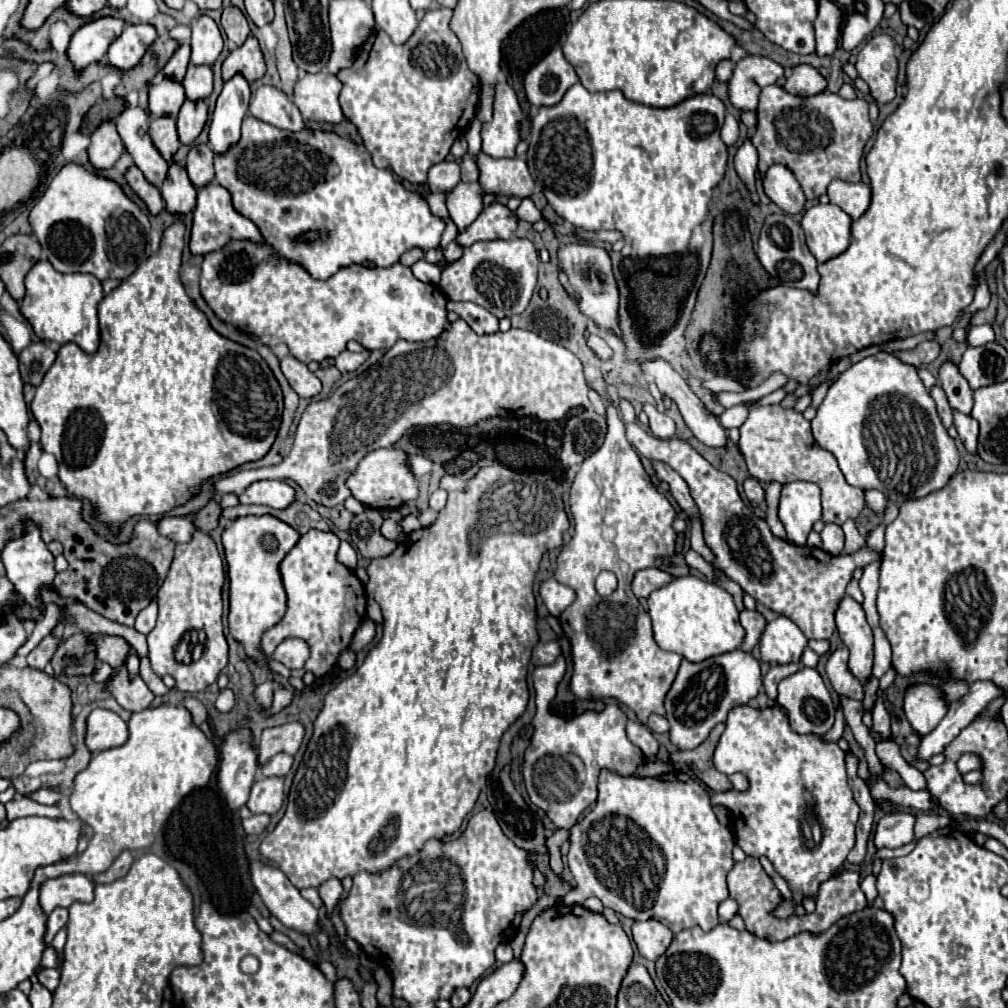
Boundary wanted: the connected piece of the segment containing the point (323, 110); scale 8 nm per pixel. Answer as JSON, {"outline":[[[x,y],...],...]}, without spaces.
{"outline":[[[305,73],[295,85],[293,103],[305,121],[341,123],[343,111],[339,105],[341,81],[329,73]]]}

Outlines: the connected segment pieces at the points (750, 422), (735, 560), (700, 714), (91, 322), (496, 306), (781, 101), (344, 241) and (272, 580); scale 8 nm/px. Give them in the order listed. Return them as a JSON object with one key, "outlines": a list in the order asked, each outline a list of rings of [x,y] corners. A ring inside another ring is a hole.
{"outlines":[[[[763,405],[751,409],[747,421],[741,427],[741,439],[739,439],[741,451],[745,455],[747,467],[751,477],[755,477],[761,483],[791,483],[791,481],[811,481],[819,485],[821,499],[823,499],[823,521],[825,523],[837,523],[843,525],[847,519],[857,519],[861,513],[865,499],[863,491],[857,487],[851,487],[833,453],[821,449],[817,441],[813,439],[811,425],[803,417],[803,413],[795,409],[783,409],[781,405]]],[[[625,423],[625,431],[627,431],[629,443],[637,449],[637,453],[641,451],[643,457],[667,463],[669,467],[673,467],[687,481],[691,497],[693,497],[693,501],[695,501],[695,505],[699,509],[705,543],[715,555],[711,565],[715,569],[723,571],[731,581],[739,583],[741,589],[745,593],[749,593],[755,601],[759,601],[761,605],[765,605],[767,609],[775,611],[777,615],[789,617],[805,633],[807,639],[829,639],[833,635],[833,631],[835,631],[837,605],[839,605],[841,597],[845,597],[845,587],[849,585],[849,581],[853,577],[853,571],[855,569],[863,569],[865,565],[869,565],[873,561],[879,561],[881,555],[877,551],[871,551],[867,545],[863,545],[859,551],[855,551],[851,555],[831,555],[831,553],[825,553],[819,547],[807,547],[807,545],[799,547],[799,545],[793,545],[793,543],[789,543],[785,539],[777,539],[771,533],[767,521],[757,517],[743,503],[743,499],[739,497],[739,491],[737,491],[737,483],[727,473],[721,473],[711,463],[707,463],[695,449],[689,447],[689,443],[679,441],[679,439],[657,439],[657,437],[651,437],[637,423]]],[[[735,649],[717,657],[709,657],[701,663],[681,661],[679,673],[665,697],[667,721],[671,725],[671,743],[679,749],[695,749],[705,741],[717,723],[727,719],[729,709],[737,705],[747,705],[749,699],[757,697],[761,691],[761,669],[751,653]]],[[[39,261],[25,277],[27,293],[21,301],[21,313],[31,323],[41,341],[57,341],[59,345],[77,343],[85,353],[95,353],[99,347],[97,305],[103,299],[101,281],[93,275],[63,275],[49,261]]],[[[529,239],[477,241],[465,247],[463,257],[443,271],[439,289],[451,301],[473,301],[503,319],[525,311],[537,285],[537,267],[539,257]]],[[[769,85],[761,91],[759,97],[759,107],[757,107],[757,133],[751,137],[751,143],[755,145],[759,153],[759,173],[765,175],[765,171],[773,163],[785,165],[795,179],[799,181],[803,193],[807,199],[819,199],[823,193],[827,193],[827,185],[833,179],[849,181],[849,183],[859,183],[861,181],[861,171],[859,163],[863,157],[865,143],[873,135],[873,125],[867,115],[867,101],[865,99],[853,99],[847,101],[835,93],[819,93],[811,97],[799,97],[787,93],[781,85]]],[[[247,115],[243,119],[243,129],[241,129],[241,139],[237,145],[233,145],[225,155],[217,155],[215,157],[215,181],[219,185],[223,185],[231,197],[233,197],[233,207],[247,219],[251,219],[261,235],[265,237],[265,241],[285,259],[289,259],[291,263],[297,263],[301,267],[307,269],[307,273],[313,277],[313,279],[329,279],[331,275],[335,275],[339,269],[343,267],[349,267],[349,265],[361,265],[363,261],[371,261],[375,267],[389,267],[389,265],[395,265],[399,263],[399,257],[409,251],[409,249],[421,249],[421,251],[429,251],[429,249],[437,249],[439,247],[439,241],[441,241],[441,235],[445,231],[445,221],[437,215],[431,213],[429,209],[429,203],[425,201],[423,195],[415,193],[415,191],[409,191],[401,185],[401,181],[395,181],[395,177],[391,175],[389,169],[377,169],[371,161],[371,155],[369,151],[363,147],[363,145],[357,145],[353,141],[347,141],[335,133],[327,133],[327,131],[313,131],[313,129],[303,129],[303,131],[297,131],[297,133],[291,133],[291,131],[283,131],[283,129],[277,129],[273,125],[267,125],[251,115]],[[311,231],[317,231],[317,233],[323,233],[323,237],[319,239],[303,239],[303,235],[311,233]]],[[[263,515],[263,517],[239,517],[229,531],[223,531],[223,549],[229,575],[229,633],[243,647],[245,655],[259,667],[267,667],[269,657],[261,653],[261,635],[277,625],[285,615],[287,595],[283,589],[279,565],[283,557],[297,545],[299,533],[287,523]]]]}

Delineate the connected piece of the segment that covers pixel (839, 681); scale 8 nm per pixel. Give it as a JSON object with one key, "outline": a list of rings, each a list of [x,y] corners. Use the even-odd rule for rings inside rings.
{"outline":[[[839,645],[829,653],[825,673],[837,693],[863,701],[863,685],[849,673],[847,659],[849,659],[849,649],[845,649],[845,645]]]}

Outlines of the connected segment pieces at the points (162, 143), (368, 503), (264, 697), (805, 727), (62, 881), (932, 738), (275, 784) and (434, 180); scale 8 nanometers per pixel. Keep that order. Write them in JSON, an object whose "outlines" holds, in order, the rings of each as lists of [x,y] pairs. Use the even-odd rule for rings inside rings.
{"outlines":[[[[173,117],[151,119],[149,137],[151,137],[155,149],[161,153],[161,157],[165,161],[171,161],[173,155],[175,155],[175,151],[181,145],[179,137],[177,137],[177,127],[175,127],[175,119]]],[[[395,447],[375,449],[373,453],[367,453],[359,461],[357,469],[349,475],[345,485],[357,501],[361,501],[365,507],[371,507],[371,509],[391,511],[419,499],[419,483],[413,471],[409,469],[409,455]]],[[[265,681],[265,683],[257,685],[257,687],[255,687],[255,691],[253,691],[253,697],[255,697],[257,705],[259,705],[259,707],[263,707],[263,709],[271,707],[273,691],[275,691],[275,689],[281,689],[281,687],[283,687],[283,685],[281,685],[279,681]]],[[[803,667],[797,673],[793,673],[787,679],[783,679],[779,683],[777,703],[783,705],[789,711],[789,723],[791,723],[791,729],[795,733],[801,733],[801,735],[807,735],[807,733],[823,735],[823,733],[827,733],[833,727],[835,705],[833,705],[833,699],[829,695],[821,675],[815,669]]],[[[73,873],[73,875],[63,875],[57,879],[49,879],[41,885],[41,895],[39,903],[43,911],[49,915],[55,907],[71,907],[75,901],[89,903],[93,901],[95,893],[95,881],[89,875]]],[[[991,681],[971,683],[969,691],[959,701],[951,703],[941,723],[921,739],[917,747],[917,759],[929,761],[933,755],[943,753],[943,749],[961,733],[961,729],[973,723],[979,717],[979,713],[999,695],[1001,695],[1001,689]]],[[[259,777],[247,801],[251,813],[267,813],[273,815],[283,805],[283,777]]],[[[443,161],[443,163],[431,165],[429,177],[427,177],[427,185],[429,185],[429,189],[433,193],[451,191],[457,183],[459,183],[459,165],[455,161],[451,161],[451,163]]]]}

